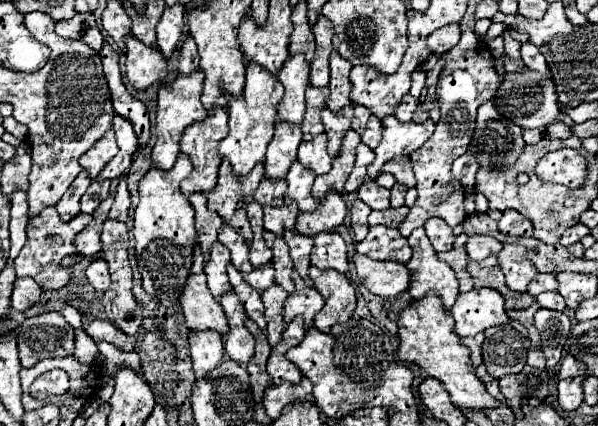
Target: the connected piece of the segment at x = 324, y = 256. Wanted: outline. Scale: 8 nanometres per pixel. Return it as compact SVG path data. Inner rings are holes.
M318 233L314 235L314 247L310 261L314 267L326 271L336 269L340 273L348 271L348 255L346 255L346 243L338 233Z

